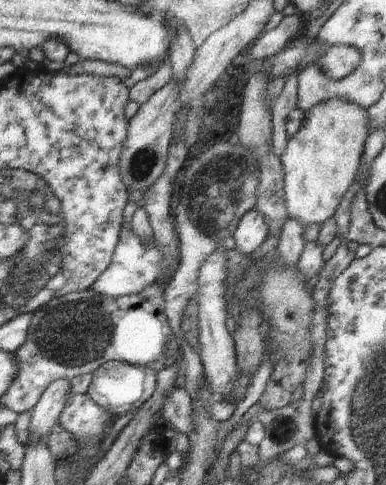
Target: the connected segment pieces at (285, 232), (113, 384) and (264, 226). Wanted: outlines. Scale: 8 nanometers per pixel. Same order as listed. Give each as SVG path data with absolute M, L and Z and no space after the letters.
M288 217L282 225L281 240L277 250L283 267L291 267L297 264L305 245L304 230L303 224L292 217Z
M110 360L98 367L93 372L93 380L87 393L93 398L96 404L104 405L105 409L122 408L126 404L134 404L134 408L144 404L146 398L146 388L150 387L150 382L156 378L154 369L148 365L135 365L126 361Z
M250 209L242 215L237 229L234 231L235 249L242 254L254 253L267 239L269 234L269 222L266 217L256 209Z

